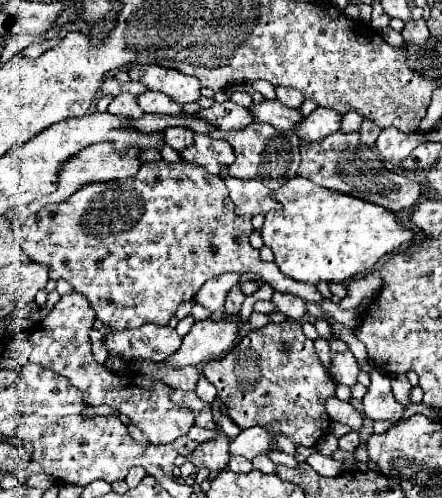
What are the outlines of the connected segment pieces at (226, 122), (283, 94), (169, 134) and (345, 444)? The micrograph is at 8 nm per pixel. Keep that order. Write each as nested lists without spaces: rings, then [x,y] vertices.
[[[226,100],[222,104],[214,102],[214,106],[210,106],[208,110],[198,110],[194,116],[208,122],[210,126],[214,126],[218,130],[240,130],[252,122],[248,108],[238,106],[230,100]]]
[[[276,88],[276,100],[284,102],[288,108],[298,108],[304,102],[304,96],[296,88]]]
[[[180,126],[166,128],[166,142],[168,142],[168,146],[172,146],[180,152],[194,142],[194,132],[188,128],[180,128]]]
[[[350,432],[350,434],[342,436],[342,438],[338,440],[338,446],[340,446],[342,450],[356,450],[356,448],[360,446],[360,436],[358,436],[358,432]]]

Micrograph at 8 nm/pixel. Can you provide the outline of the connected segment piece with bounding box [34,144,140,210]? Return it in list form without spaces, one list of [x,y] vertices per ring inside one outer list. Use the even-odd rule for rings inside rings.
[[[92,144],[84,150],[80,150],[78,154],[74,154],[68,162],[62,164],[60,172],[58,172],[58,188],[56,192],[52,192],[50,196],[46,196],[44,200],[34,202],[34,210],[44,208],[48,204],[60,204],[66,202],[74,192],[78,192],[84,184],[92,184],[92,182],[108,182],[108,180],[118,180],[118,178],[128,178],[134,176],[136,170],[140,168],[138,162],[138,154],[140,150],[128,150],[124,154],[116,154],[116,150],[112,150],[112,144]]]

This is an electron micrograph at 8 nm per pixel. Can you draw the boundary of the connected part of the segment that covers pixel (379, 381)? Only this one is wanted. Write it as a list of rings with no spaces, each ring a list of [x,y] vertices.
[[[372,370],[370,372],[372,384],[368,386],[366,396],[362,398],[364,414],[370,420],[398,420],[404,412],[404,408],[396,402],[392,388],[390,388],[390,378],[384,372]]]

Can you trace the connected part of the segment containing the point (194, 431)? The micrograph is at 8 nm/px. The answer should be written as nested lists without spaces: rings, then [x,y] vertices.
[[[192,426],[190,428],[190,432],[188,432],[188,438],[190,440],[194,440],[194,442],[206,442],[208,438],[212,438],[212,436],[216,436],[216,432],[214,430],[204,430],[204,428],[200,428],[200,426]]]

